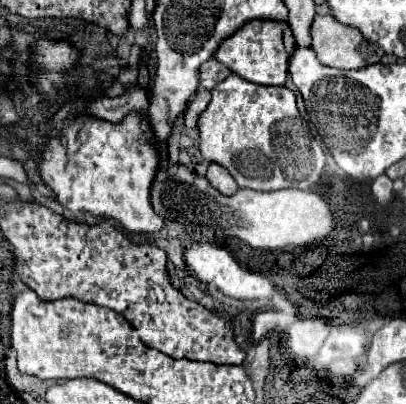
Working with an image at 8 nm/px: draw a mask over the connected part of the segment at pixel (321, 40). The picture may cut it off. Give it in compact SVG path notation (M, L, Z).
M319 16L311 26L311 48L325 66L343 70L363 68L383 58L383 50L365 40L361 32L337 22L333 16Z

